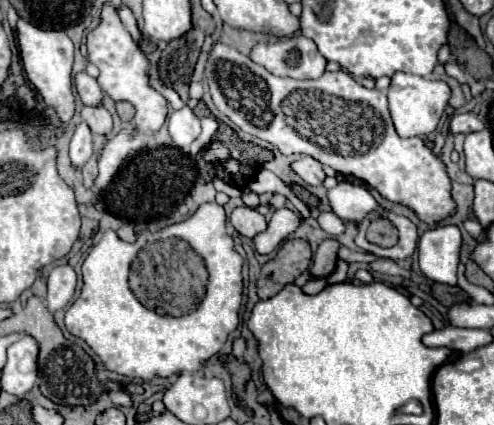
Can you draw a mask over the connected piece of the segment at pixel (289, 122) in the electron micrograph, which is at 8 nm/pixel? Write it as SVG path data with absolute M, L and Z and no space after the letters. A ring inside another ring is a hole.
M218 42L214 44L214 50L210 52L206 62L206 80L210 86L210 96L222 114L226 114L244 132L270 142L282 154L306 154L320 164L334 168L340 174L356 176L368 186L376 188L386 200L400 202L412 208L426 224L438 222L454 210L454 202L450 198L452 186L442 160L424 146L422 138L400 138L390 120L386 92L380 92L376 88L364 88L348 72L324 72L316 80L280 78L270 74L266 68L254 64L238 50Z

